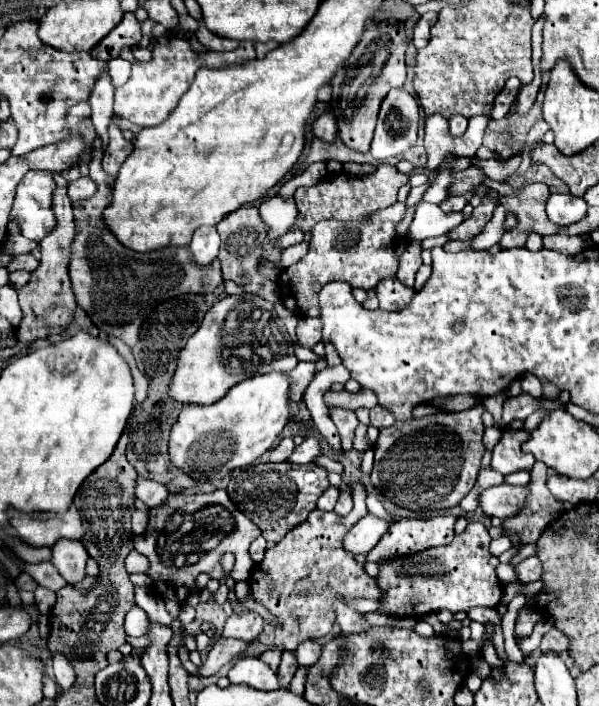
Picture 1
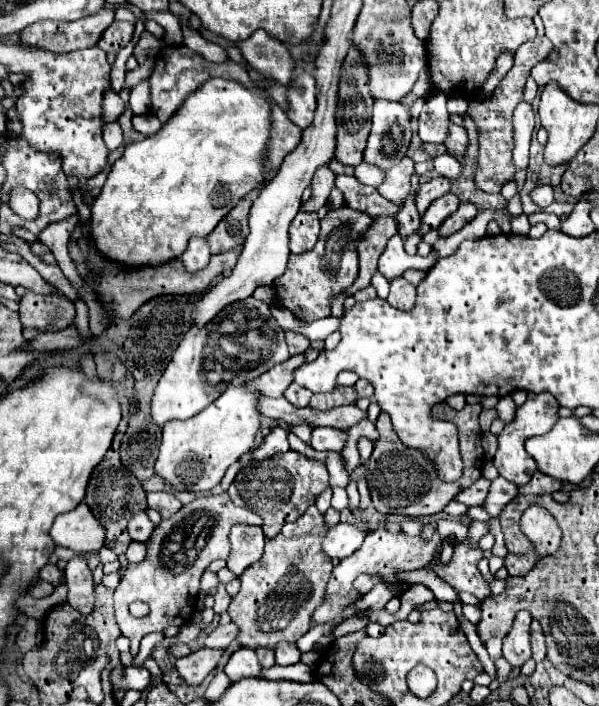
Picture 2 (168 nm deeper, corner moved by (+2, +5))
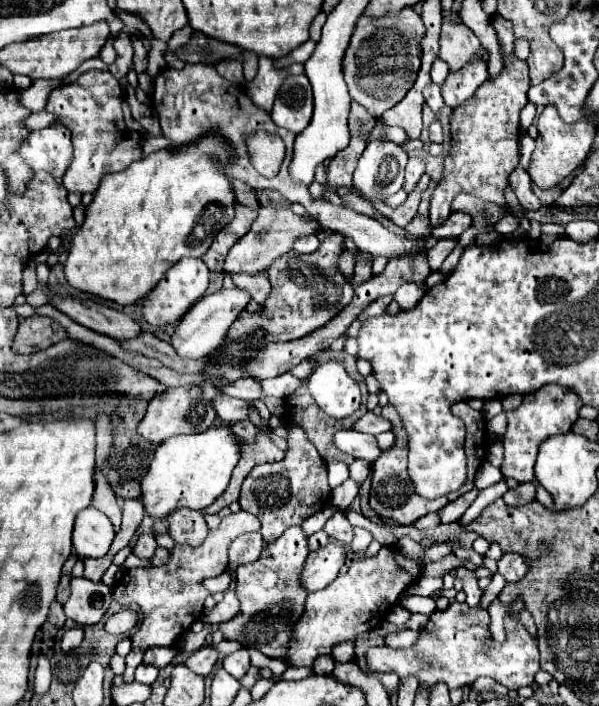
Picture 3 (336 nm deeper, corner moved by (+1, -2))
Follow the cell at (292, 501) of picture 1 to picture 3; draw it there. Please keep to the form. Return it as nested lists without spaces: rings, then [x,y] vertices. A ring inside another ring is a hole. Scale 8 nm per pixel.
[[[287,419],[287,455],[279,463],[257,465],[243,481],[241,509],[253,513],[261,521],[261,535],[265,543],[273,543],[287,527],[301,525],[307,517],[323,509],[329,501],[331,487],[327,485],[327,465],[319,457],[315,445],[305,437],[305,431]]]

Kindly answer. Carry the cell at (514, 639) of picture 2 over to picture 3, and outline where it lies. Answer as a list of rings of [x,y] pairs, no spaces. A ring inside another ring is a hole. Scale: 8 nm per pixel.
[[[453,603],[447,611],[435,611],[429,617],[429,623],[421,631],[419,641],[409,649],[393,647],[371,647],[367,651],[369,669],[375,673],[397,673],[401,679],[415,675],[421,683],[433,687],[437,681],[445,681],[449,689],[473,683],[479,675],[497,679],[507,689],[521,689],[533,683],[535,673],[539,671],[539,649],[537,641],[525,629],[525,625],[515,617],[505,617],[505,641],[491,643],[485,647],[489,633],[489,617],[485,609],[469,607],[467,603]]]

